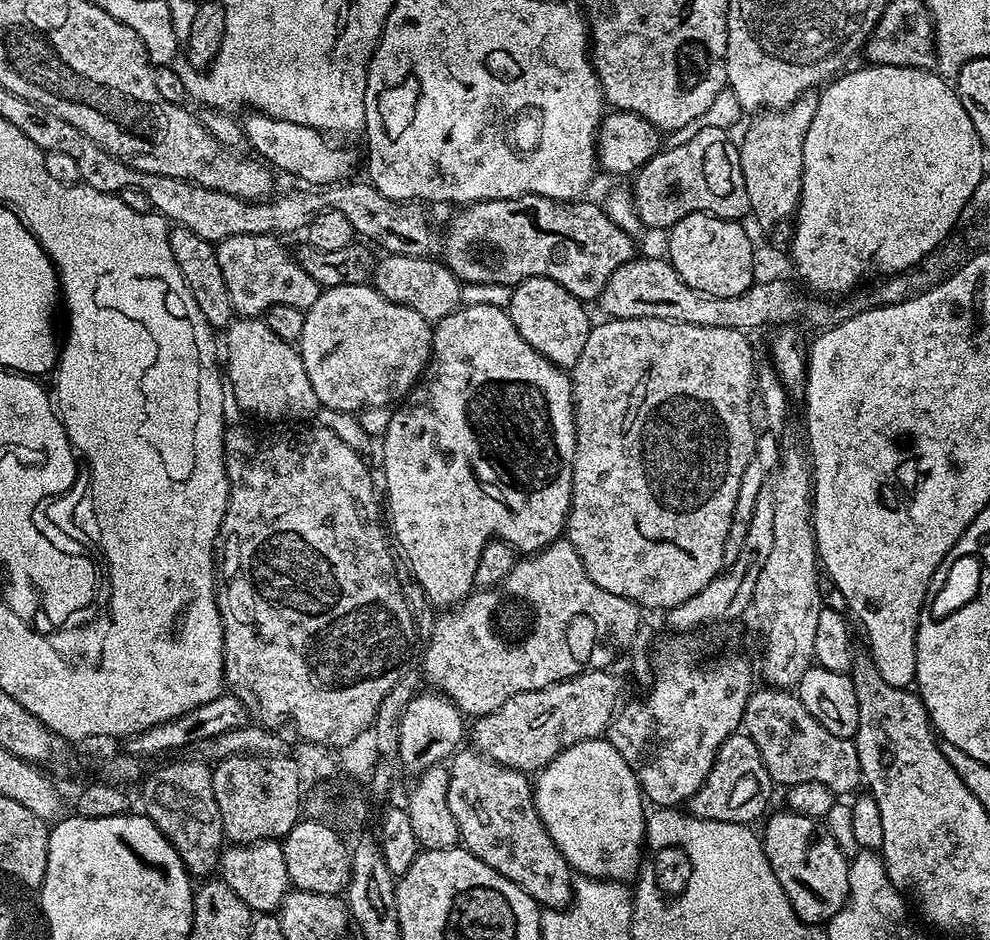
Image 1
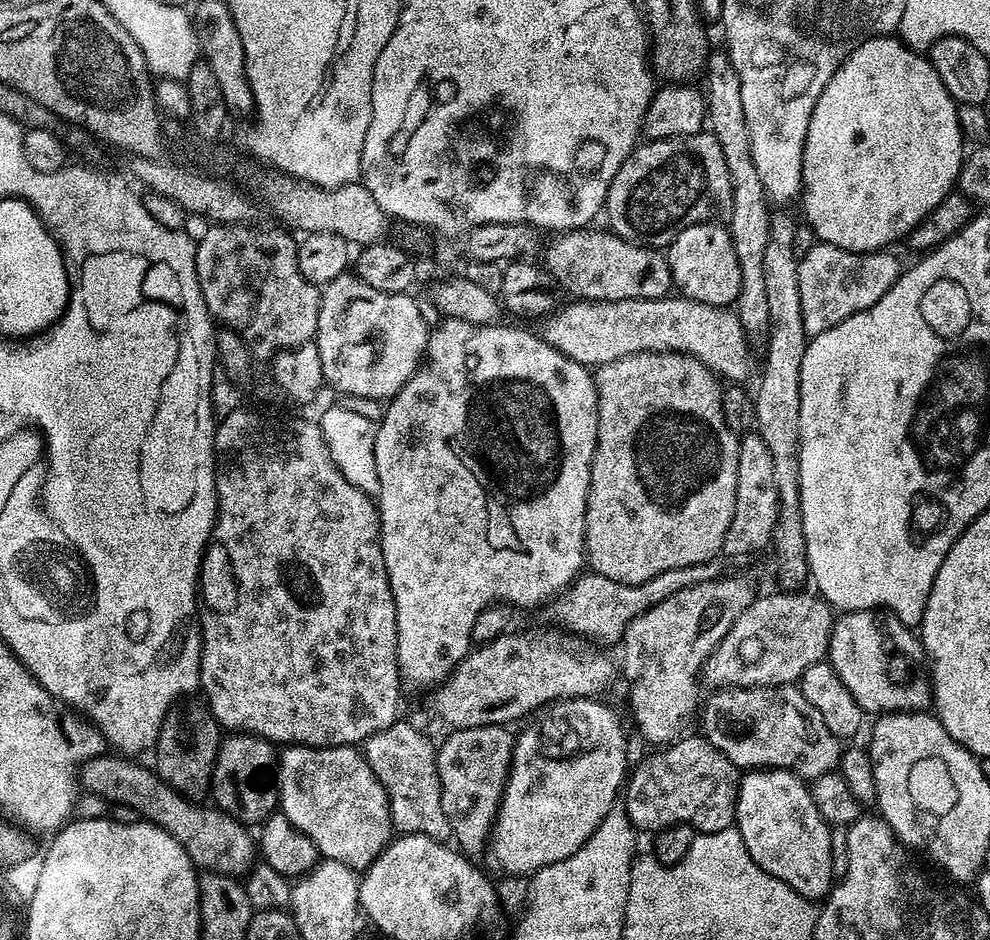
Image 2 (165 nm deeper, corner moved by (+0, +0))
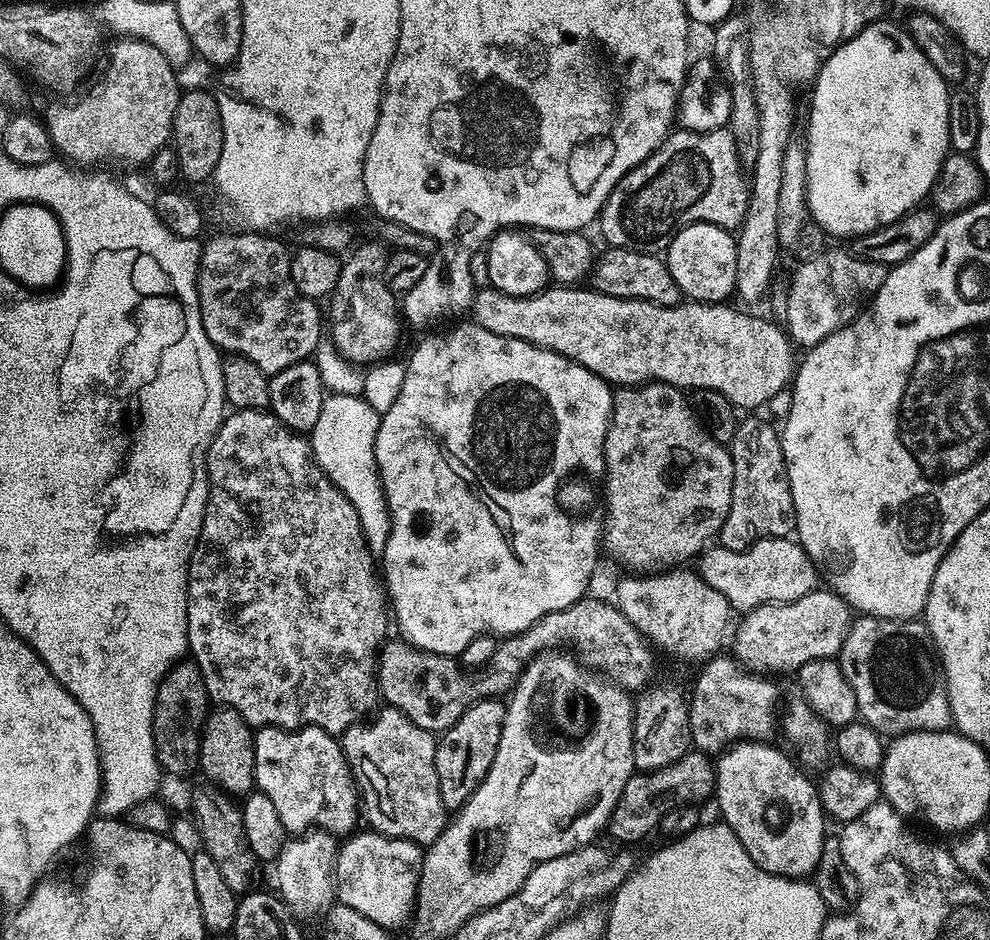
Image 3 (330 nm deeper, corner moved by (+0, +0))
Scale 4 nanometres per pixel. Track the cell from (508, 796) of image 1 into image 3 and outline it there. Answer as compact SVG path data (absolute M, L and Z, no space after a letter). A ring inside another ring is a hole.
M481 698L473 700L468 709L450 726L436 741L436 769L438 770L438 790L442 794L445 809L459 810L472 797L474 790L486 778L490 766L494 762L494 754L498 754L498 742L504 725L505 701L500 698Z

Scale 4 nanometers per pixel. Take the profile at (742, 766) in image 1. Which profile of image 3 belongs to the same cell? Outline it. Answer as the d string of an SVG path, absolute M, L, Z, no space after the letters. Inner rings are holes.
M689 750L680 760L658 769L655 772L637 771L626 782L626 786L622 790L622 794L618 798L618 802L614 806L614 810L610 814L606 825L607 835L612 835L614 839L621 840L619 843L624 846L636 846L639 840L644 840L653 831L659 829L662 814L666 814L671 808L678 804L694 804L699 805L700 800L704 800L713 795L716 791L716 771L711 759L705 753L699 750Z

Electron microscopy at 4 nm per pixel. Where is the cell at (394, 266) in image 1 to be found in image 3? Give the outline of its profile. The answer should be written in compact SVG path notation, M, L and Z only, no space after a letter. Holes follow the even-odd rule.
M484 286L475 293L470 312L476 315L473 316L475 323L490 330L490 334L518 338L527 344L562 354L608 381L609 385L639 386L655 382L673 384L681 390L709 388L721 392L732 403L733 409L760 410L779 391L793 383L798 356L792 353L793 341L779 323L771 324L760 316L751 316L748 312L739 312L728 306L724 302L681 302L672 308L663 308L661 304L645 300L623 300L595 290L587 292L584 286L548 286L534 296L511 296L494 287Z

